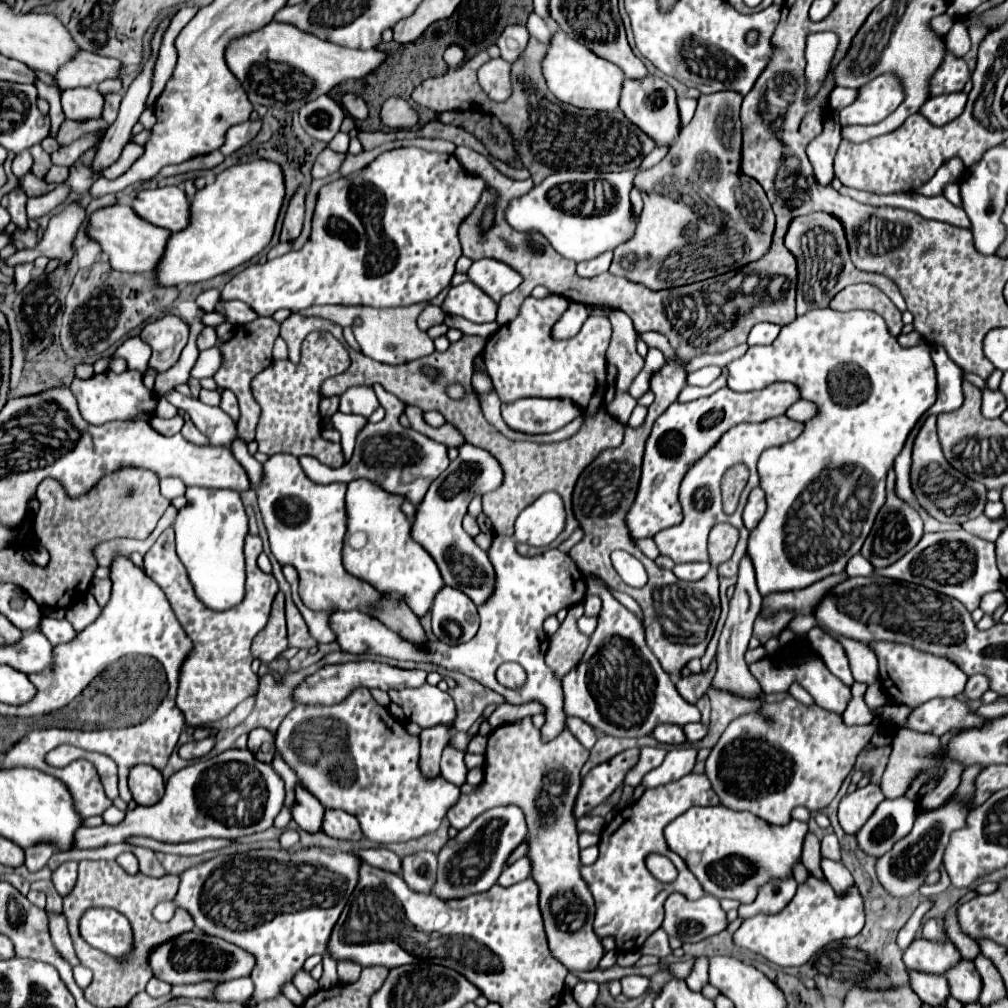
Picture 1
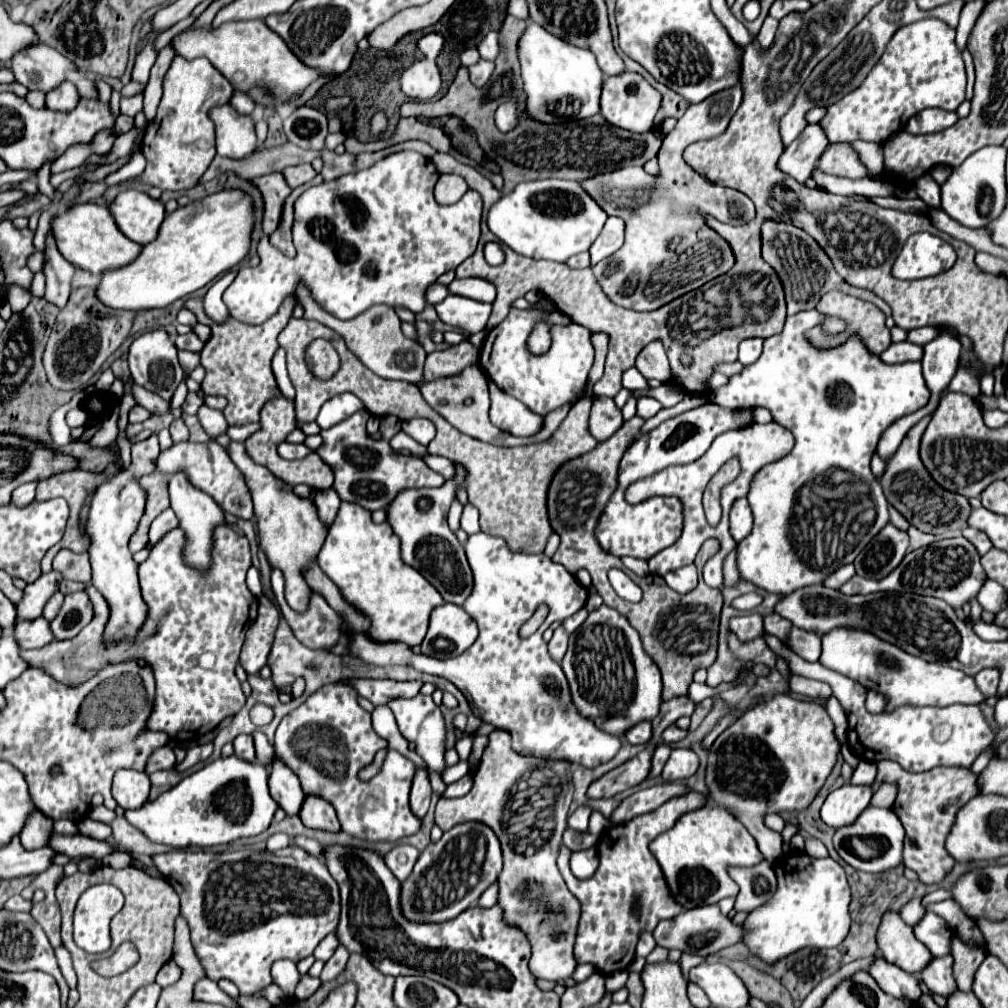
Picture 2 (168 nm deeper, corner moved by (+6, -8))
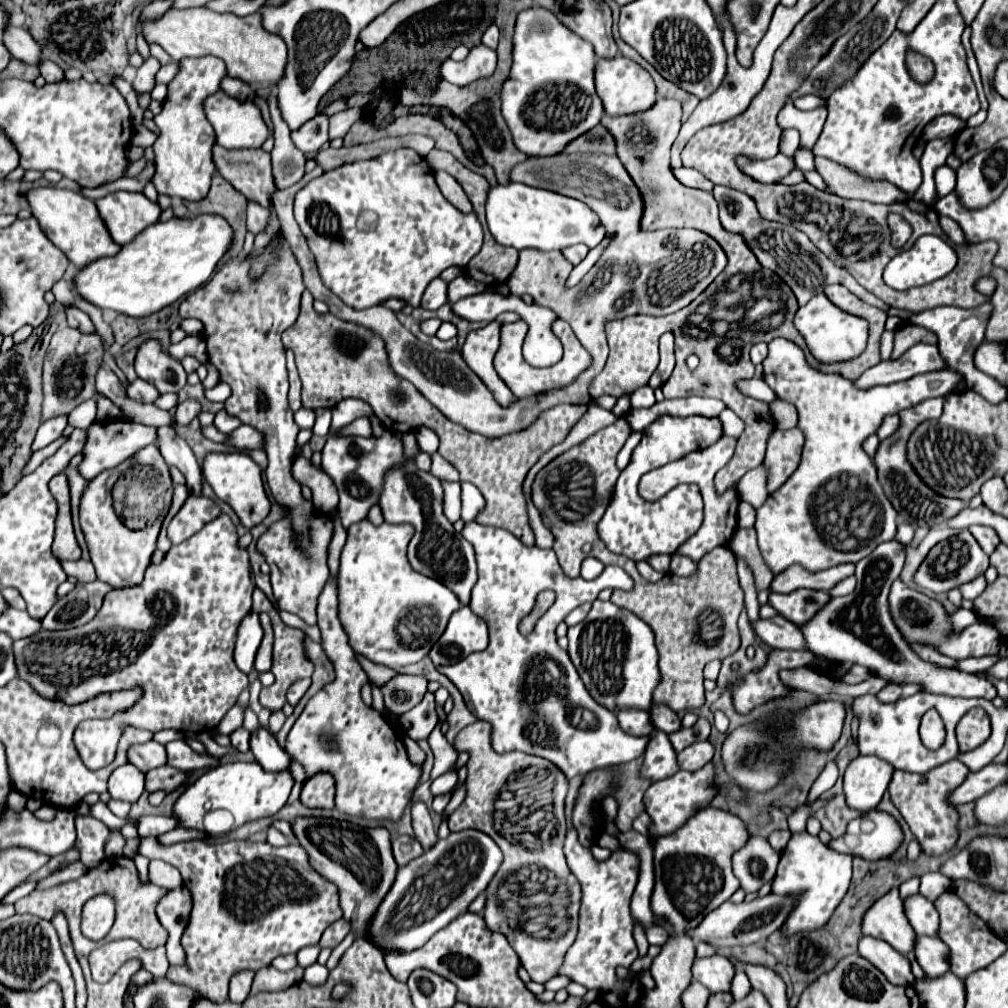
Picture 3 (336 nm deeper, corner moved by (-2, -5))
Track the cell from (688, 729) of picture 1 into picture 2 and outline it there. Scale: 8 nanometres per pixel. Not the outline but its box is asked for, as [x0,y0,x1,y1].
[663,724,687,742]

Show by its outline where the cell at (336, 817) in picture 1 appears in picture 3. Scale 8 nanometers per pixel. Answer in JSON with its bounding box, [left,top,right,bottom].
[301,773,335,807]

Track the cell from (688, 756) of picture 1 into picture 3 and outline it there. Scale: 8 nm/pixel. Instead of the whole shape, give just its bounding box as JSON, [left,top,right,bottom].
[677,741,715,771]

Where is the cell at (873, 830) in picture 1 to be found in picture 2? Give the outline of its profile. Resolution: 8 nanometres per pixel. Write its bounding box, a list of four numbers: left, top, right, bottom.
[833,806,905,872]

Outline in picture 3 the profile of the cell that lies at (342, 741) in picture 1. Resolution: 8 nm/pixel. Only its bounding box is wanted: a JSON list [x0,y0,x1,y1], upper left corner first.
[285,575,421,821]

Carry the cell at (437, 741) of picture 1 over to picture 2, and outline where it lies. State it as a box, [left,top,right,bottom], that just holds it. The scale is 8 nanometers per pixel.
[411,768,431,818]

